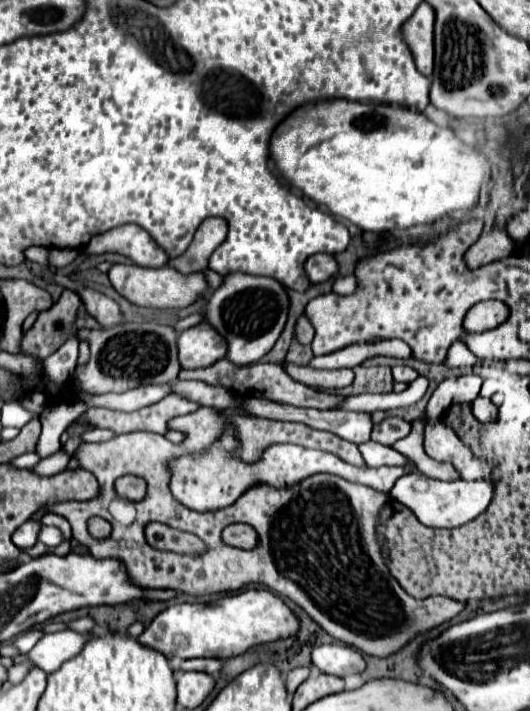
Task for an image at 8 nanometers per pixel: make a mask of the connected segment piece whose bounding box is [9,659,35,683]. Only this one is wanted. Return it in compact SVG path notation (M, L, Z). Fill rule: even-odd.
M23 659L19 665L13 665L13 667L9 669L9 681L11 681L11 683L17 683L17 677L25 677L25 675L29 673L31 665L35 665L31 659Z

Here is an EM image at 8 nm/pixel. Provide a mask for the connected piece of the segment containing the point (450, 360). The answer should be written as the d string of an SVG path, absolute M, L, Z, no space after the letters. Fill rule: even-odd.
M463 339L455 341L455 343L449 347L445 365L449 365L449 367L473 367L473 365L477 365L477 363L479 363L479 359L467 349L467 345L465 345Z

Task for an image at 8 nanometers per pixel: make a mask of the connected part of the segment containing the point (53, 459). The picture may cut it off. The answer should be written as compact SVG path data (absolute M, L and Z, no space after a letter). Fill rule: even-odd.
M59 449L57 453L53 453L51 457L47 459L41 459L39 465L33 469L37 475L55 475L55 473L61 473L67 469L67 463L69 463L69 455L65 453L65 449Z

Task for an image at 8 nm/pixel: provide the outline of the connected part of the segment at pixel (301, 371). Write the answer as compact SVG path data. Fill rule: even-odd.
M281 363L281 367L289 373L289 377L297 379L299 383L311 389L343 389L353 383L351 369L337 369L337 371L319 371L311 369L309 365L299 367L293 363Z

